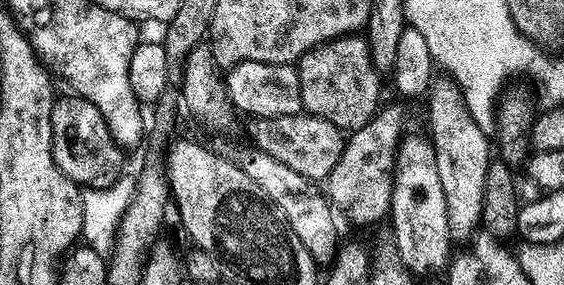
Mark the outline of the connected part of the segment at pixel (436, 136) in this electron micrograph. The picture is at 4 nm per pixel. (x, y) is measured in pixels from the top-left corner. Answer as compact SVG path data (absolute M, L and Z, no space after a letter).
M444 79L434 81L427 96L432 134L430 137L448 206L450 228L456 235L468 235L478 227L477 222L483 218L483 183L491 159L489 138L485 132L479 130L478 124L471 118L461 89L450 79Z

